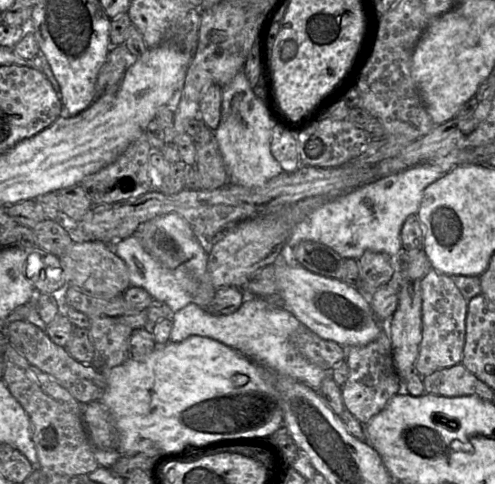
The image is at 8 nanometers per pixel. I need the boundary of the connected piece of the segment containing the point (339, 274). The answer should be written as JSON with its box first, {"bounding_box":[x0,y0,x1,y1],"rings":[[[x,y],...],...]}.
{"bounding_box":[292,242,346,281],"rings":[[[300,242],[292,248],[292,257],[296,264],[314,274],[340,281],[346,276],[346,259],[324,244]]]}

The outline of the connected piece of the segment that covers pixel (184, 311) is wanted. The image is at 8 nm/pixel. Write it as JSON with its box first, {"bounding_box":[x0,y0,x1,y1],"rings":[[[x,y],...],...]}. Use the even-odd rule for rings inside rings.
{"bounding_box":[169,296,330,391],"rings":[[[246,296],[238,310],[229,315],[211,315],[205,309],[190,303],[174,313],[169,342],[184,341],[190,336],[217,340],[236,350],[258,365],[276,374],[288,376],[318,391],[323,379],[330,373],[308,361],[290,343],[290,335],[302,324],[279,302],[262,297]]]}

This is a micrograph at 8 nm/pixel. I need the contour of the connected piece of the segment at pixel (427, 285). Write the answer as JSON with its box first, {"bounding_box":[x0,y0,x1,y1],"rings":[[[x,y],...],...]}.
{"bounding_box":[415,269,468,377],"rings":[[[433,269],[421,279],[421,291],[422,341],[415,363],[415,371],[421,377],[425,377],[436,370],[462,362],[468,301],[456,287],[451,276]]]}

